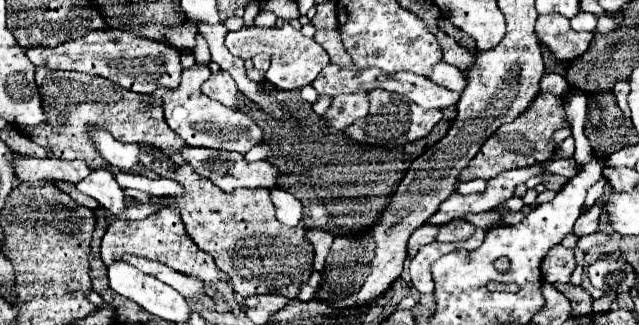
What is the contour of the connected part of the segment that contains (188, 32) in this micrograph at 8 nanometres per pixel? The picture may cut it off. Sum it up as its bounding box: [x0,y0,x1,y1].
[164,23,196,51]

